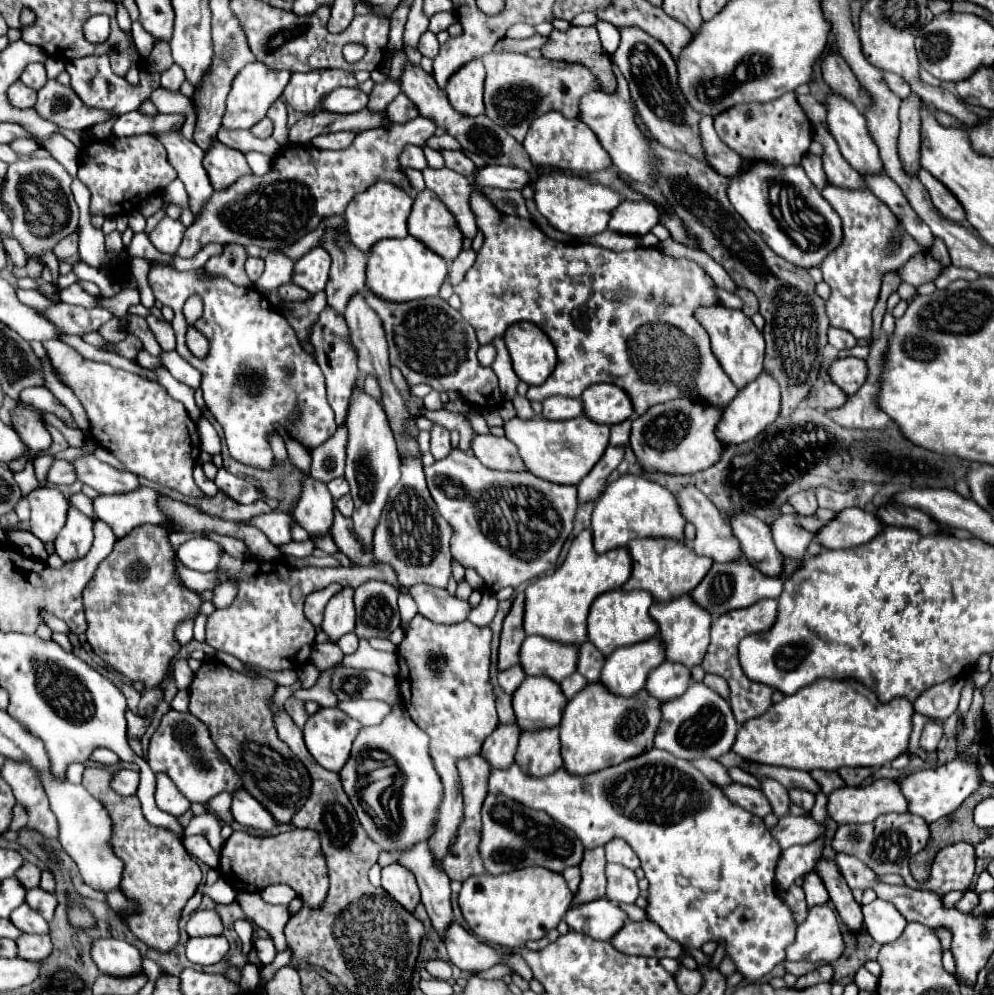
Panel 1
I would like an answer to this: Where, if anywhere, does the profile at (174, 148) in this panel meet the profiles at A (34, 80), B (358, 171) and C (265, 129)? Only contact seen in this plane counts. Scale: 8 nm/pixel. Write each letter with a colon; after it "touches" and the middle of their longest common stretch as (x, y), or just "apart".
A: apart
B: touches (205, 203)
C: apart

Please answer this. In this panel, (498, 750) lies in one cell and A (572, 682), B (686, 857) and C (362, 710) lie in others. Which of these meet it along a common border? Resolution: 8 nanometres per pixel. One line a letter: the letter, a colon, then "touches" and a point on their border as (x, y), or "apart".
A: apart
B: touches (504, 768)
C: apart

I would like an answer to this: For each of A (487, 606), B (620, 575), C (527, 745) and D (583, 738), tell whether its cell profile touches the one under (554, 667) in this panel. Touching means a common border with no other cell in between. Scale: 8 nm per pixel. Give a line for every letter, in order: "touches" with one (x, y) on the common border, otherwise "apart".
A: apart
B: touches (552, 640)
C: apart
D: apart

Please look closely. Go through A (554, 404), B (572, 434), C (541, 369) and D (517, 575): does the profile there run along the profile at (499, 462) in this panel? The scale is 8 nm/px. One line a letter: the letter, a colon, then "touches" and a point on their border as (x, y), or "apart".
A: apart
B: touches (518, 451)
C: apart
D: touches (495, 469)

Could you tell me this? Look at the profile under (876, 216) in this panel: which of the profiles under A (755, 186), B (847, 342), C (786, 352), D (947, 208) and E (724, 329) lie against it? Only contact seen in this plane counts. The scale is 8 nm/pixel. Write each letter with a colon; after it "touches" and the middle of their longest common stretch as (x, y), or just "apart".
A: touches (841, 226)
B: touches (845, 330)
C: touches (826, 314)
D: apart
E: apart

